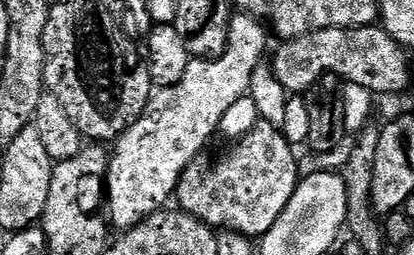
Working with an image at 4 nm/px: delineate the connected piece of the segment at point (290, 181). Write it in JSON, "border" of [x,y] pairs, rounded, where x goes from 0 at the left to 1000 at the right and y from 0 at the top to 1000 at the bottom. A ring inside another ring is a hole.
{"border":[[[628,471],[609,506],[560,565],[558,588],[522,647],[498,663],[488,639],[459,647],[432,694],[428,804],[447,835],[464,835],[476,859],[507,882],[522,906],[587,914],[609,937],[630,937],[655,902],[659,875],[698,812],[698,780],[708,780],[713,737],[722,729],[727,675],[722,631],[713,620],[715,588],[696,561],[681,502]]]}

